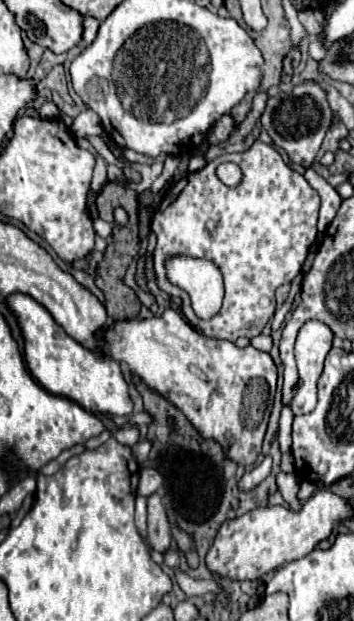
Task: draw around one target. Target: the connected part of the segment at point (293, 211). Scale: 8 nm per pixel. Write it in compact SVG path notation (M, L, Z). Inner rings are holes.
M256 140L250 150L238 152L238 154L224 154L214 160L210 160L202 170L186 174L182 180L178 180L172 188L168 188L162 204L158 206L154 218L152 218L152 230L158 236L158 244L154 250L154 270L158 286L172 294L182 298L182 312L188 318L188 322L200 330L202 334L210 338L224 338L224 340L236 340L240 336L254 338L262 332L262 328L268 324L268 320L274 314L276 300L274 290L282 284L290 284L302 270L302 264L308 256L310 246L316 240L316 224L318 224L318 208L320 208L320 196L318 192L308 184L308 180L296 170L288 168L276 148L272 144L264 144ZM220 162L238 162L242 170L242 180L238 186L230 188L222 184L214 170ZM172 256L190 256L190 258L206 258L212 260L218 270L224 276L226 296L222 310L210 318L200 320L192 308L188 294L182 294L182 290L174 284L170 284L166 276L166 260Z

